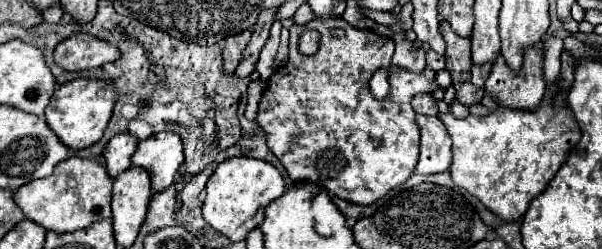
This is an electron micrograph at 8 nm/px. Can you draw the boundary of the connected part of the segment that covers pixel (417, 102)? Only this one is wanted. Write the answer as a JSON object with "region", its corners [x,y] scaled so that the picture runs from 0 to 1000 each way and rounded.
{"region":[[[693,382],[686,398],[686,438],[689,438],[689,454],[699,454],[699,462],[726,462],[729,454],[726,406],[716,382]]]}

